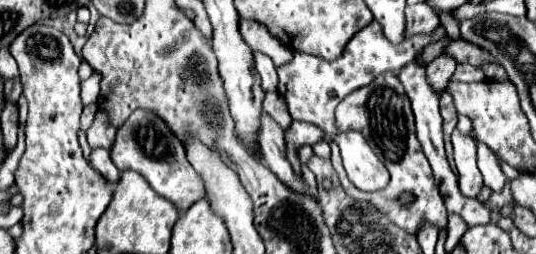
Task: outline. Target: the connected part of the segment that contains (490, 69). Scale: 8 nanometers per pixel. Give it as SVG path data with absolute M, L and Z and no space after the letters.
M497 63L483 65L481 69L483 69L485 77L487 77L487 79L491 79L491 81L505 81L505 79L507 79L507 73L505 73L505 69L503 69L501 65L497 65Z

